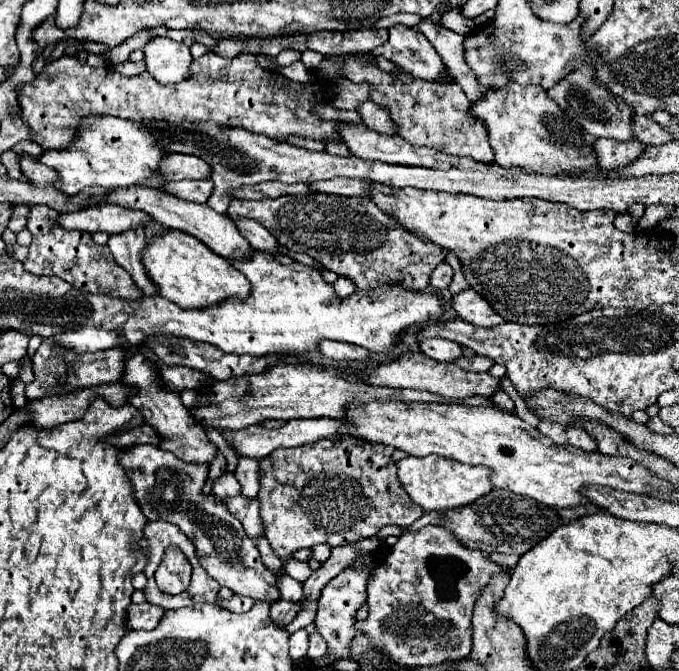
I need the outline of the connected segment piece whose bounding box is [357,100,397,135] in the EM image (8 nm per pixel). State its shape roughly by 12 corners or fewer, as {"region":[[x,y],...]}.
{"region":[[368,100],[358,109],[371,129],[394,135],[389,110]]}

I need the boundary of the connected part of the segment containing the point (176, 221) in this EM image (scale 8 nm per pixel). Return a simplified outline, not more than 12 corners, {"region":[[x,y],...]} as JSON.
{"region":[[150,187],[114,189],[106,203],[140,209],[226,259],[250,259],[238,227],[208,205]]}

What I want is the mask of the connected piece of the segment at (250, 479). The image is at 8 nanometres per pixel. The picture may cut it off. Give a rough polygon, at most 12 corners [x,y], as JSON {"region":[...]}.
{"region":[[238,458],[236,477],[246,497],[258,495],[259,460]]}

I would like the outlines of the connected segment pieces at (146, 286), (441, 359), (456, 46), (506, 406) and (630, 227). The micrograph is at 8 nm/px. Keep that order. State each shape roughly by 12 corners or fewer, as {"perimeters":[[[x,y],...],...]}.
{"perimeters":[[[142,227],[108,239],[114,259],[146,297],[160,295],[142,265]],[[424,339],[424,355],[438,363],[462,357],[462,345],[448,339]],[[424,17],[418,31],[470,101],[486,91],[464,59],[464,37]],[[498,389],[492,399],[498,409],[514,412],[514,402]],[[617,214],[614,225],[620,231],[634,232],[637,224],[629,214]]]}

